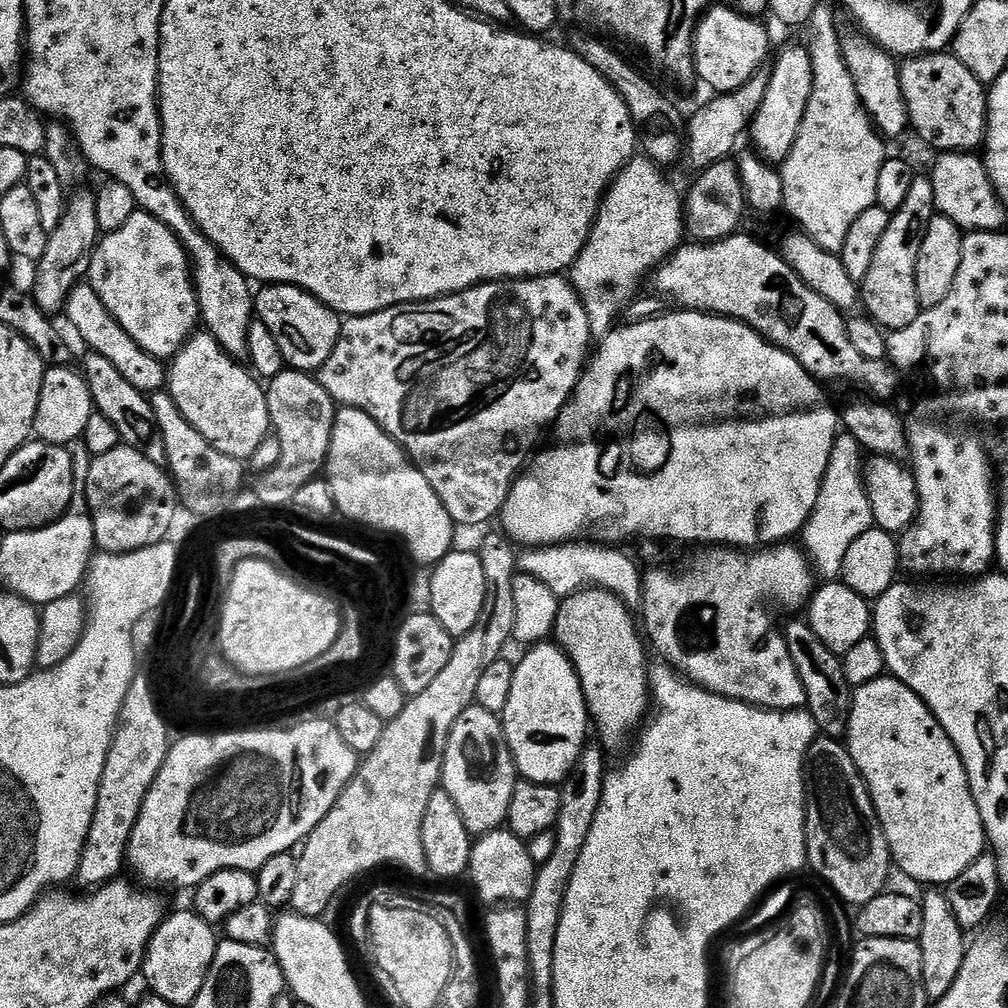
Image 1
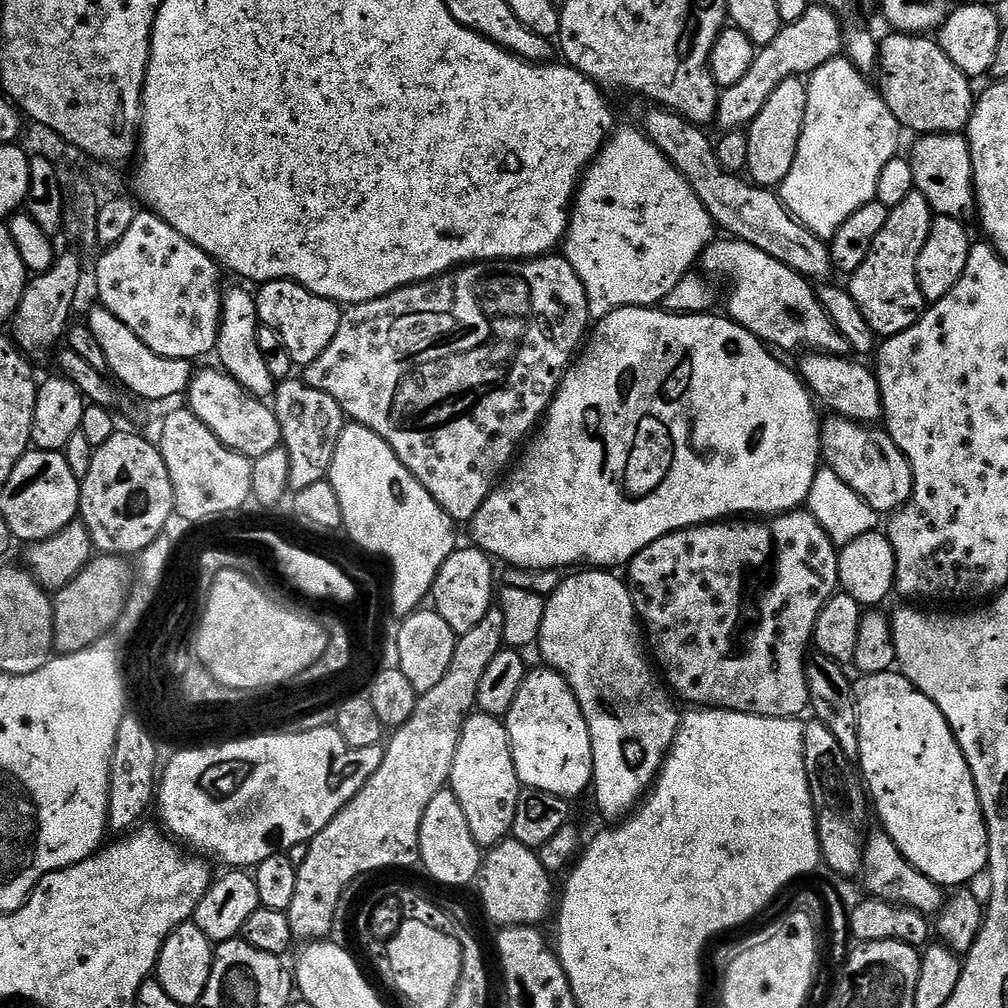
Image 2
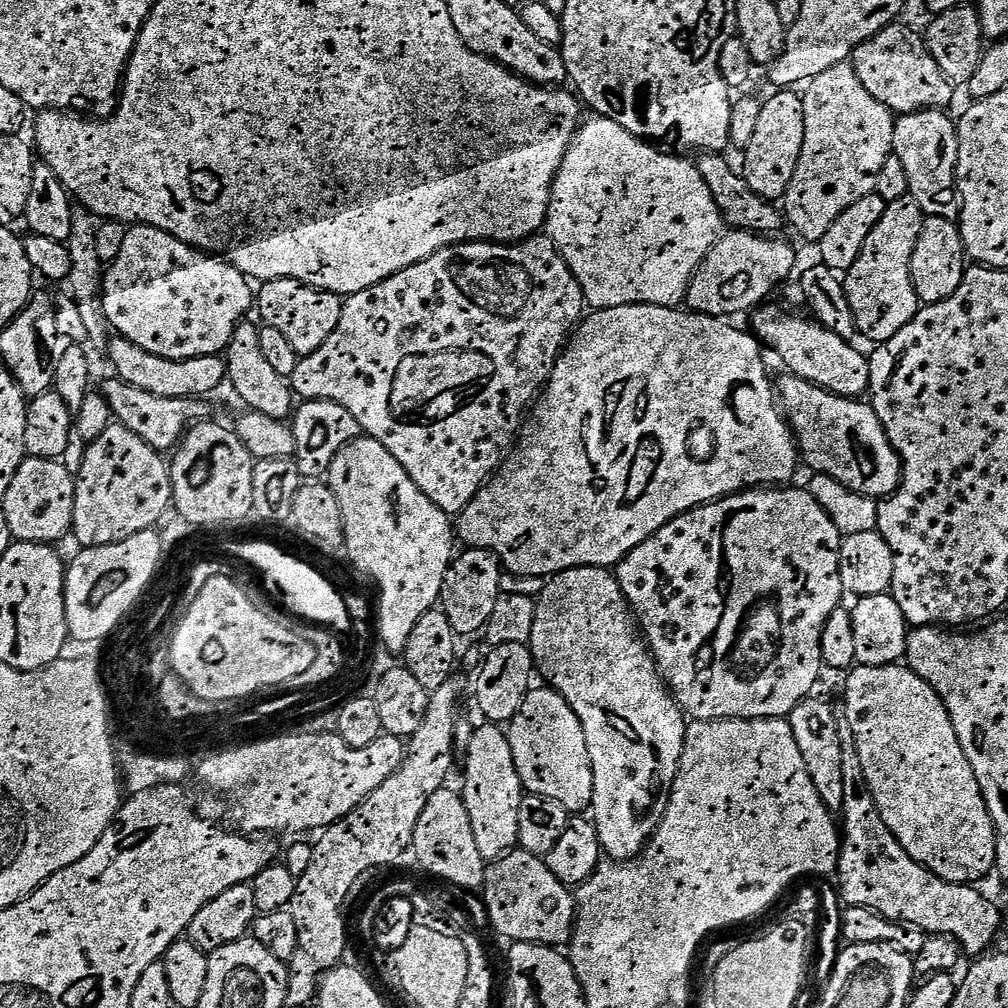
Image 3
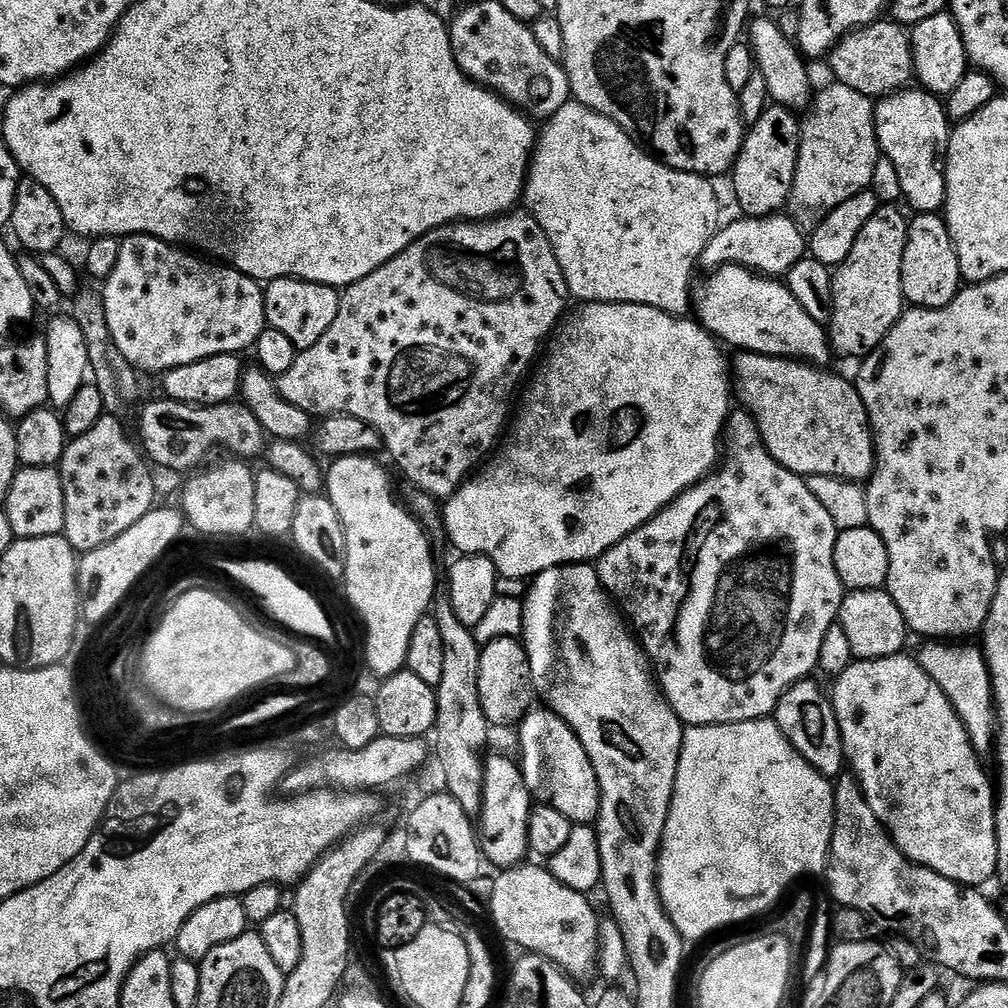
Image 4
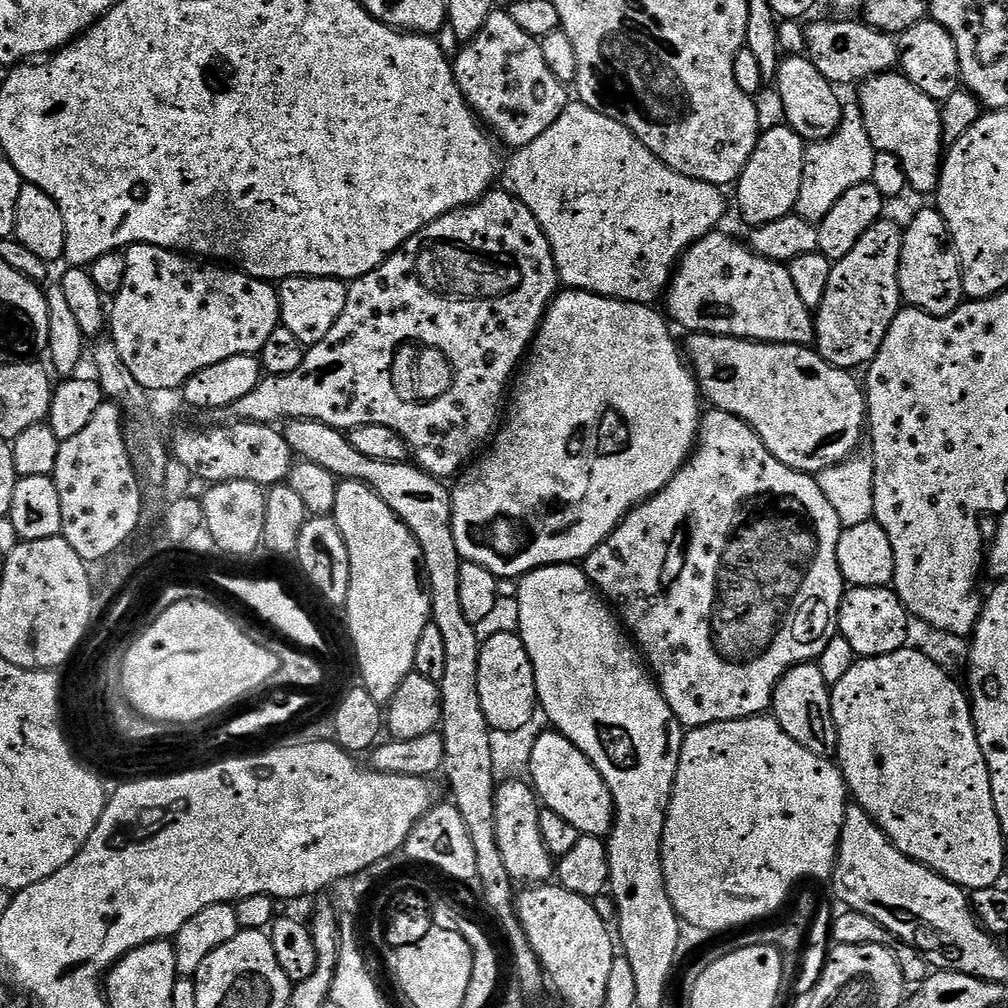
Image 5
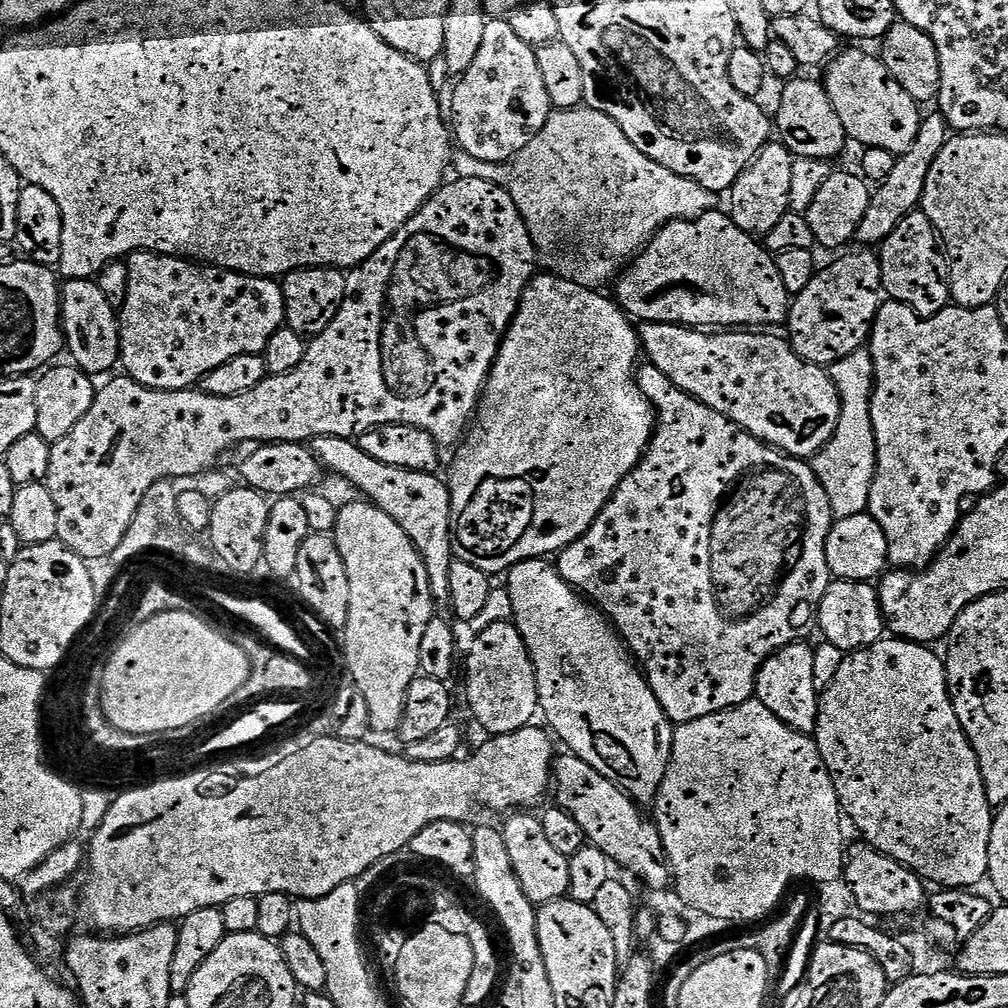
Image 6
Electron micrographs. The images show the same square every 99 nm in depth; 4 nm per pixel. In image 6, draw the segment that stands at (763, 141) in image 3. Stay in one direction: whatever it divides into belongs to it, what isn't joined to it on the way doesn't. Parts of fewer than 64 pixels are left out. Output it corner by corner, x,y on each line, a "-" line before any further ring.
769,142
760,149
756,159
732,185
730,215
732,221
743,232
749,232
751,236
757,238
767,237
768,233
778,227
783,216
788,215
793,163
794,157
783,143

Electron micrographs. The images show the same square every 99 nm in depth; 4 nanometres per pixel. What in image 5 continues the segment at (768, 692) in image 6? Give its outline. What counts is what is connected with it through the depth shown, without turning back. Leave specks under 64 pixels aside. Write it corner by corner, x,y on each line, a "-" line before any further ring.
819,663
795,664
776,683
772,691
771,715
798,742
814,754
828,758
836,750
836,727
832,721
832,694

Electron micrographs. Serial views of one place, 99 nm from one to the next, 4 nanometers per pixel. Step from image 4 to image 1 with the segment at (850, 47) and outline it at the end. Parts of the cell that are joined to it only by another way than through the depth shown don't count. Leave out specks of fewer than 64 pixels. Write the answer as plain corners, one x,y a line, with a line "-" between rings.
947,51
933,52
923,56
913,56
900,64
900,85
904,101
908,107
908,122
911,131
917,132
937,153
977,151
976,147
985,143
988,135
988,93
985,85
980,83
956,55

